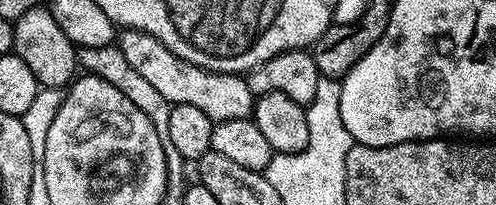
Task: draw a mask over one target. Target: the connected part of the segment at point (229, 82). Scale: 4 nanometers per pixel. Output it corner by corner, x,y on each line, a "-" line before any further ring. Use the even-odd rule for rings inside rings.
120,30
117,35
117,46
121,49
121,53
125,53
129,65
137,74
148,79
159,90
161,97
165,97
165,101
169,101
172,105
177,103
194,105
214,124
248,118
255,110
257,96
251,92
242,74
230,75
220,71
207,71
203,67
193,65
177,57
177,53
165,49
165,45
157,41
157,37
144,31

